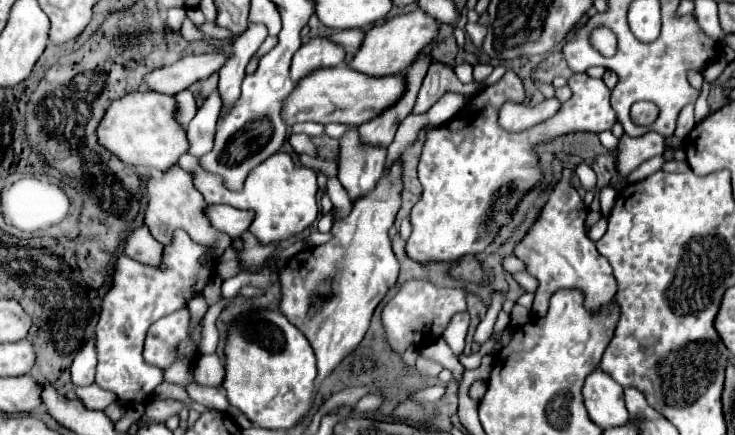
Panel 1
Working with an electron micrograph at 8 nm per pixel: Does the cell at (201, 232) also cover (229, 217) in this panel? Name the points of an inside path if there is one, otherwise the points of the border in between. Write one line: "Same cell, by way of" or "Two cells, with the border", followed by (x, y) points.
Two cells, with the border (207, 203), (204, 214), (209, 220), (209, 225), (212, 225), (213, 229), (227, 234), (227, 237), (233, 241)

